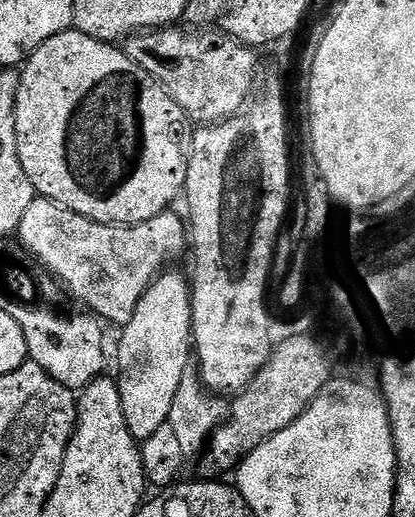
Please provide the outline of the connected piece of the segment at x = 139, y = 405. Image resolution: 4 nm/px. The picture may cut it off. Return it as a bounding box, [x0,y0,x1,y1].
[117,269,193,441]

